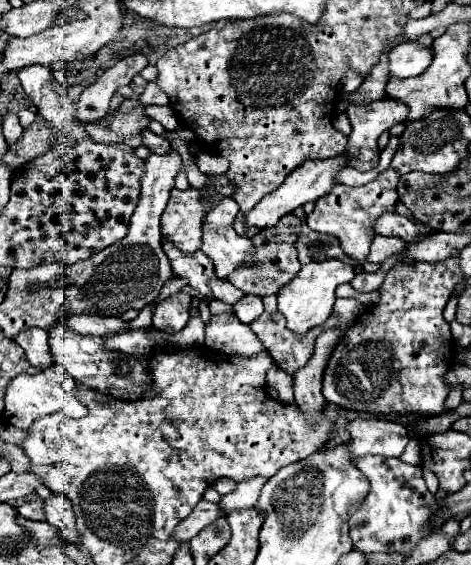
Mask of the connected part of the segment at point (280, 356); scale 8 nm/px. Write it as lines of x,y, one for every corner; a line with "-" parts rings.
279,311
273,315
263,313
251,323
251,329
257,333
257,337
261,337
275,365
289,375
309,361
309,353
313,353
313,341
317,333
321,333
321,329
313,329
313,333
307,333
305,337
293,337
293,333
285,329
285,319

